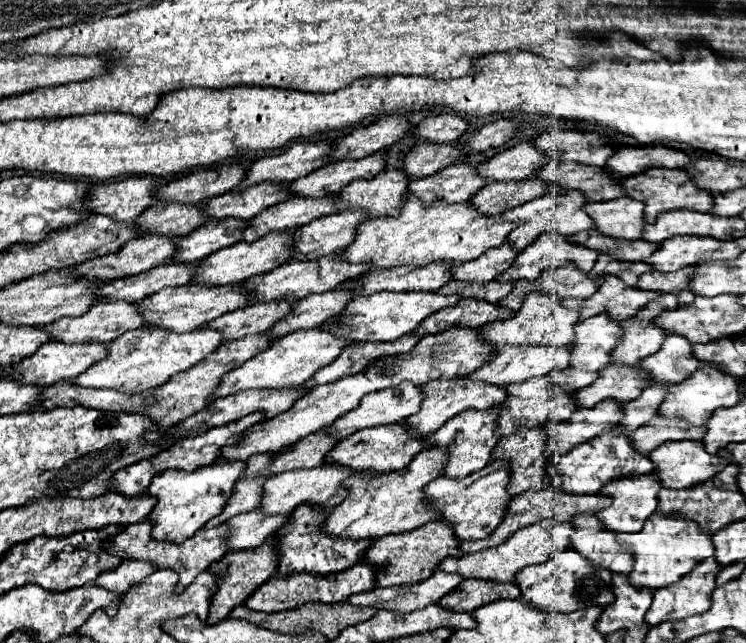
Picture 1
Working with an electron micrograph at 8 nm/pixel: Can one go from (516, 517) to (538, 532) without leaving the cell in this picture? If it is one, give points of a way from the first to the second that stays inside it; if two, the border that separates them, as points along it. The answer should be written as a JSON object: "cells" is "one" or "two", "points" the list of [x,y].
{"cells":"two","points":[[475,553],[483,549],[489,549],[489,547],[501,545],[515,531],[527,527],[527,525],[532,525],[548,518],[558,522]]}

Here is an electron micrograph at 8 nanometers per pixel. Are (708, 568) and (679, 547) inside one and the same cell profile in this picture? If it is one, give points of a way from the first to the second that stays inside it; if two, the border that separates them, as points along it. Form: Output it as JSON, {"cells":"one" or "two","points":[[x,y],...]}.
{"cells":"two","points":[[653,590],[667,587],[667,585],[674,585],[681,577],[692,571],[699,561],[715,556]]}

